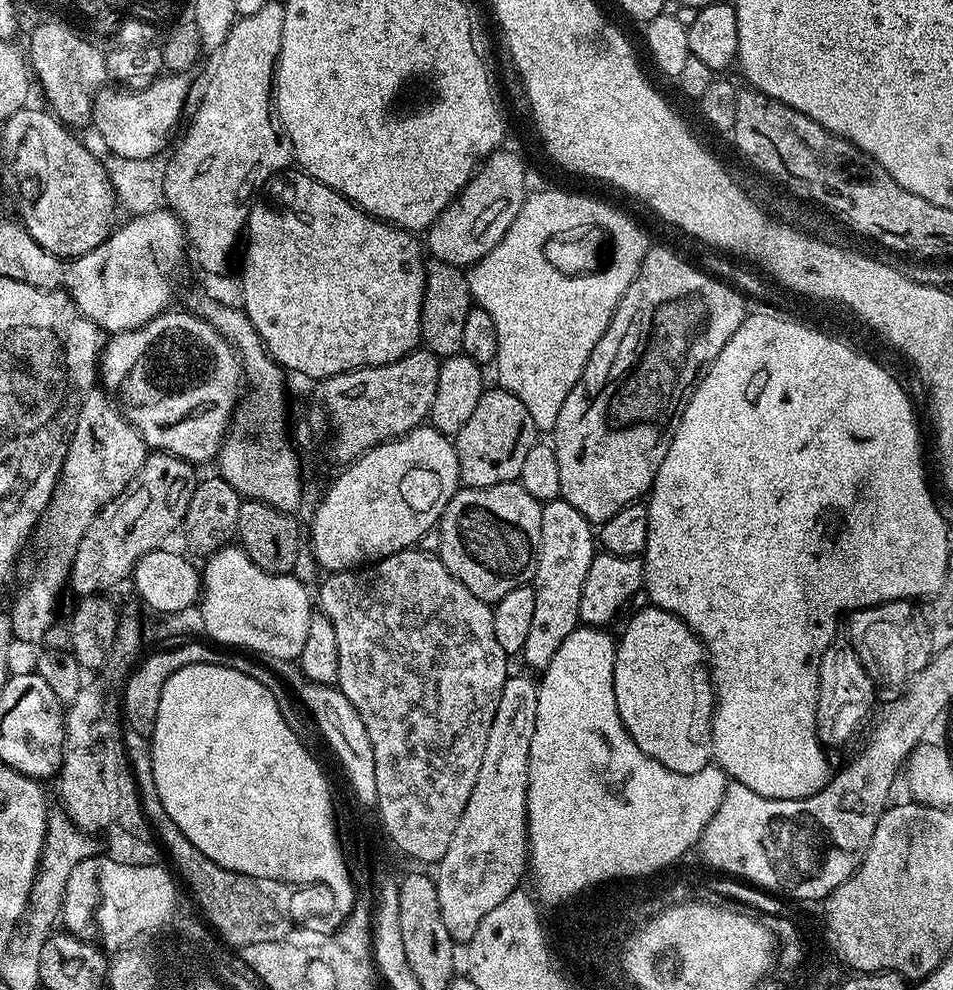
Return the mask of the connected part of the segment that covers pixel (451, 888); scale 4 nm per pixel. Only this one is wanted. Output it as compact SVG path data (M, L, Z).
M509 675L502 686L494 722L486 738L486 750L482 750L482 762L478 766L478 778L458 826L454 826L454 838L446 846L446 854L435 865L434 879L438 890L438 910L442 910L442 922L450 930L454 942L467 942L474 938L478 922L506 898L506 894L521 887L520 879L526 876L528 856L528 759L530 758L530 738L534 738L536 721L537 681L528 676Z

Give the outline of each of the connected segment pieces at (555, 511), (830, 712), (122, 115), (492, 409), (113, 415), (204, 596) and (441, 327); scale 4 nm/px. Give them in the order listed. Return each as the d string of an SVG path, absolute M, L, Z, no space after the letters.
M557 498L543 505L542 534L530 576L530 587L534 590L534 618L530 621L530 632L522 651L522 658L530 667L543 670L550 658L554 658L558 646L562 646L580 624L578 602L582 598L582 582L586 582L586 570L590 570L590 562L597 552L593 525L578 514L570 502Z
M835 639L819 662L816 696L816 735L827 747L844 743L861 722L873 700L875 681L861 666L847 639Z
M164 74L145 83L148 85L141 92L115 92L112 86L97 92L90 120L99 134L106 138L112 154L130 159L159 157L184 112L184 103L188 100L188 78L184 74Z
M489 387L478 398L478 406L474 406L470 418L466 418L454 437L461 485L485 488L519 481L522 462L537 440L538 433L526 406L505 388Z
M99 387L89 388L88 393L80 399L80 414L72 426L60 477L56 480L44 513L34 527L36 548L40 551L36 569L29 574L28 580L21 582L10 607L12 634L17 641L25 640L32 644L51 630L56 620L60 591L65 591L69 583L71 564L86 526L90 525L96 512L134 478L149 453L150 449L140 432L122 415L113 397Z
M225 546L212 553L202 564L202 591L198 601L200 620L204 628L213 636L220 646L233 644L236 650L247 650L249 653L261 652L272 660L290 660L296 662L302 652L306 639L306 628L312 616L314 600L308 597L304 584L295 580L295 575L267 572L253 564L239 546Z
M429 259L424 270L424 297L420 311L420 339L423 347L437 358L461 355L462 329L466 314L473 307L465 269L450 262Z

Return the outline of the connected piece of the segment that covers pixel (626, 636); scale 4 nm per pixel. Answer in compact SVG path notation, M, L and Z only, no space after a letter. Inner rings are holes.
M653 604L646 606L631 616L617 639L612 671L615 705L627 733L643 753L675 773L696 773L707 767L710 760L706 745L715 707L715 693L704 661L703 645L676 615Z

